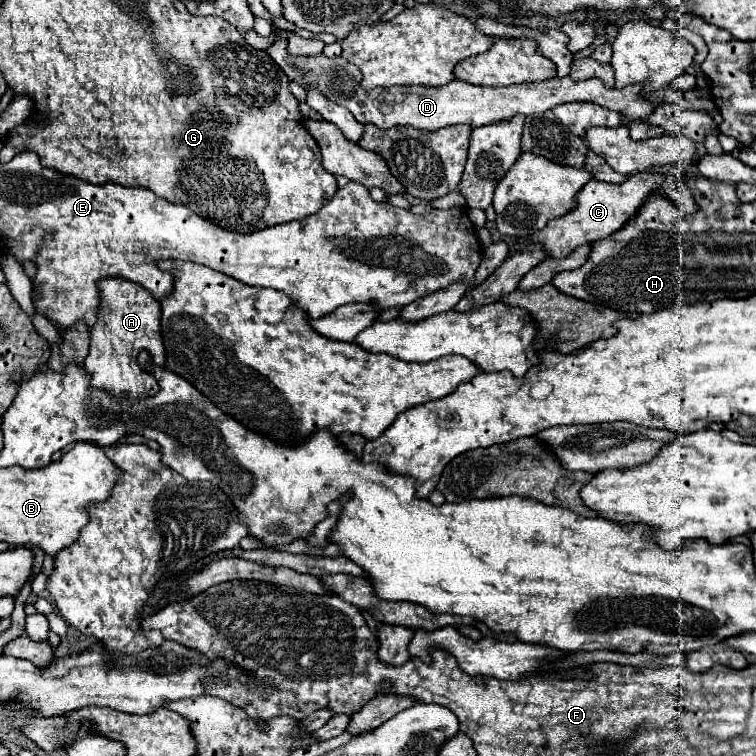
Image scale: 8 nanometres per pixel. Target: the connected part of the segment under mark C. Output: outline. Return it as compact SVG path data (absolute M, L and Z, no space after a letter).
M644 171L644 173L636 173L636 175L628 177L624 183L618 183L618 185L592 179L576 195L578 197L578 207L574 211L566 213L564 217L552 219L546 225L544 231L532 235L528 241L544 241L544 245L548 249L548 255L566 257L576 247L600 241L600 239L608 237L610 233L616 233L618 229L622 229L640 211L640 207L646 203L646 199L650 195L668 197L680 209L682 215L692 215L692 213L698 211L698 205L694 201L694 195L692 195L690 187L686 185L686 181L680 181L680 177L676 177L676 175L662 175L662 173Z

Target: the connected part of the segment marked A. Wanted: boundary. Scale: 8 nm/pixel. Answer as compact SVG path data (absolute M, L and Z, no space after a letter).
M106 277L98 281L100 305L96 323L90 327L90 351L84 367L92 373L92 387L104 389L112 395L128 393L130 399L156 393L160 387L152 375L142 373L136 357L140 351L148 351L156 365L164 365L164 343L160 335L160 301L152 297L148 289L138 283Z

